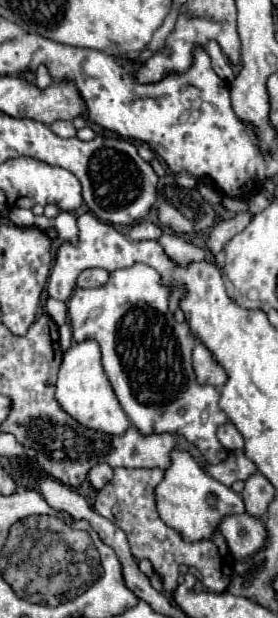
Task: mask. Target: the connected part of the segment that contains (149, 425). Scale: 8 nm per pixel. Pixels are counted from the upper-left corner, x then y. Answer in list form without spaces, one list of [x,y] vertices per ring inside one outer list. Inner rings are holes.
[[[133,264],[131,268],[121,268],[109,274],[107,284],[91,290],[77,288],[69,302],[69,322],[73,338],[81,342],[83,338],[95,338],[101,346],[103,368],[107,378],[113,384],[113,390],[139,432],[177,432],[193,442],[209,464],[225,462],[229,452],[219,444],[215,432],[219,424],[227,422],[227,414],[219,408],[219,392],[213,386],[201,386],[195,380],[191,366],[191,352],[195,346],[195,336],[191,334],[187,322],[177,324],[173,314],[167,310],[169,288],[161,286],[161,276],[147,264]],[[179,408],[185,408],[185,414],[179,414]]]

